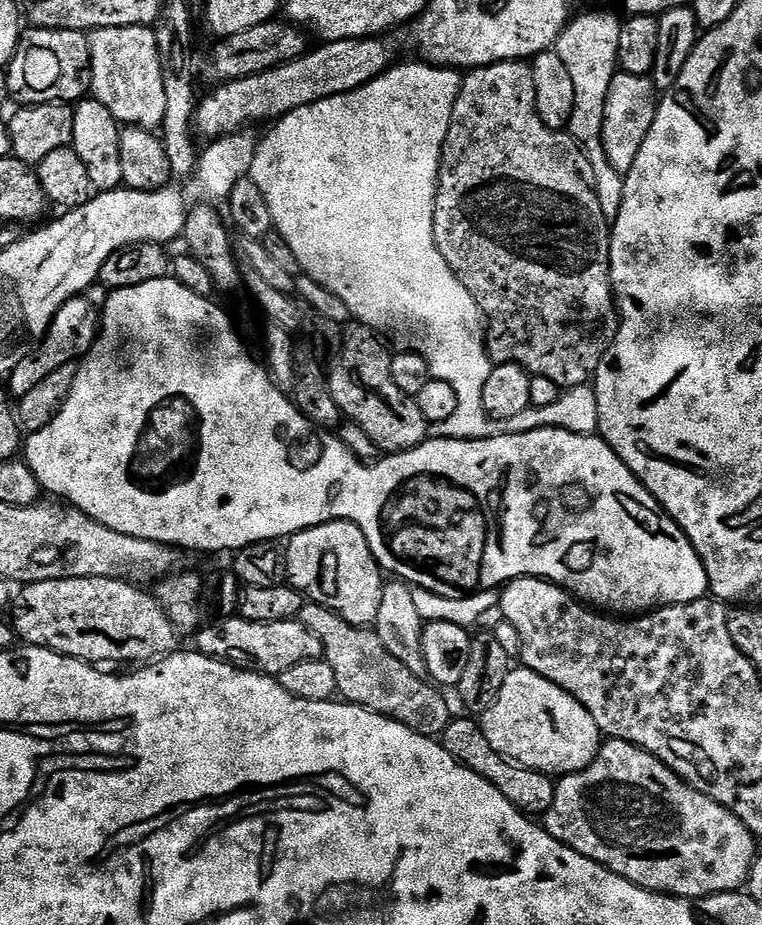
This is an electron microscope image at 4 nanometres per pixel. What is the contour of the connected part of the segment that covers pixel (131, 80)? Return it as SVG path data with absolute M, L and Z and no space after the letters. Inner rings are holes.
M151 27L139 28L98 28L91 33L90 43L92 45L92 86L91 91L95 99L103 102L119 120L121 125L135 126L156 130L161 127L166 118L166 60L160 57L160 44L152 33Z

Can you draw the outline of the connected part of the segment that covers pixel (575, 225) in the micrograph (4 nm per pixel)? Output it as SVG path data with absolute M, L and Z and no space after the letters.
M507 60L485 68L473 68L463 77L460 93L452 111L448 141L440 159L440 187L436 193L434 234L442 258L454 270L454 274L480 301L481 313L492 323L492 336L487 341L488 358L493 365L516 364L532 376L545 376L561 390L583 388L595 377L600 359L608 351L618 327L618 305L612 290L612 238L610 217L602 210L602 202L596 189L596 175L588 161L588 154L567 131L547 128L536 109L536 91L531 63Z

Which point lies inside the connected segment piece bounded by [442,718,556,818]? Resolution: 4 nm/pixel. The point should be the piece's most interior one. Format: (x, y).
(532, 792)

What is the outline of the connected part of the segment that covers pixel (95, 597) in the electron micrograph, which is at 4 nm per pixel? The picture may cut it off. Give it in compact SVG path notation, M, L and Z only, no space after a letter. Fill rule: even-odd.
M70 578L69 580L47 580L46 582L38 582L25 585L18 594L18 602L26 606L14 618L10 620L13 632L16 633L17 639L22 641L29 647L48 648L52 652L57 652L63 656L69 656L75 660L84 660L88 664L97 666L108 666L113 660L116 664L128 664L131 660L140 660L136 662L155 662L161 656L170 656L177 651L178 633L176 627L170 622L170 618L162 610L162 606L156 600L155 595L151 591L143 592L140 588L135 588L136 584L127 580L115 580L114 578Z

